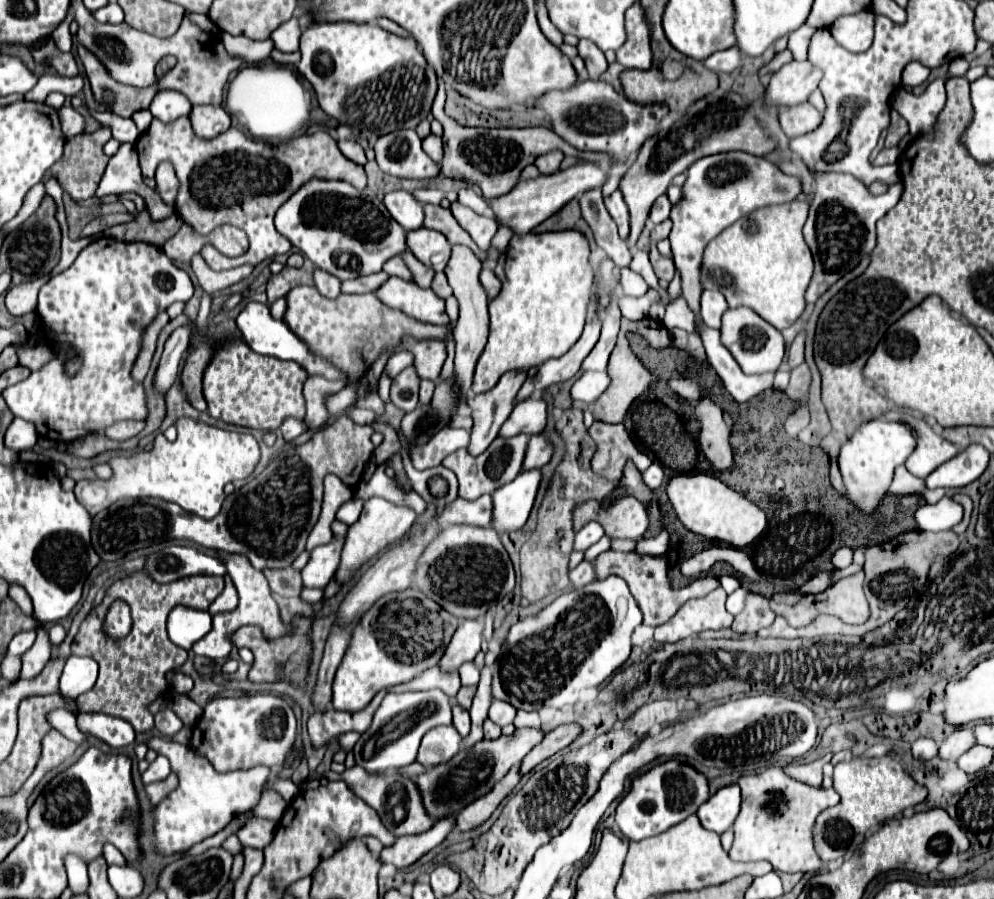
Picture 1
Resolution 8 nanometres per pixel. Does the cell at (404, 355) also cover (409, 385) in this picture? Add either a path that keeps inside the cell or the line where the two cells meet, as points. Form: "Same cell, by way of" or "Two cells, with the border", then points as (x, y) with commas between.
Two cells, with the border (392, 379), (395, 376), (397, 376), (399, 372), (402, 372), (402, 369), (405, 369), (407, 366), (414, 365)

